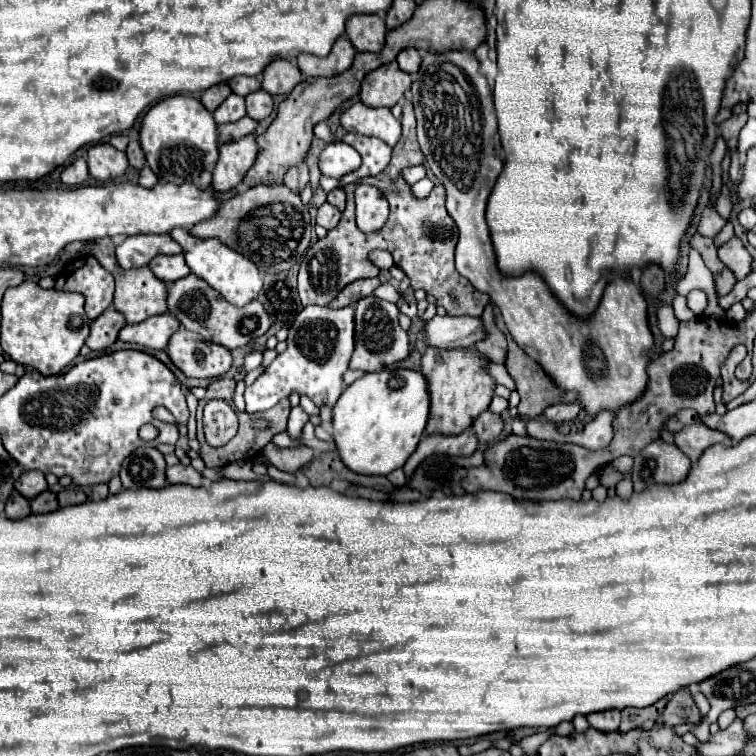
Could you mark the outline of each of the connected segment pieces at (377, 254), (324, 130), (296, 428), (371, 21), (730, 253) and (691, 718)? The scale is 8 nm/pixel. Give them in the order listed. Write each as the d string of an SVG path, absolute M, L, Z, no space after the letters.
M372 250L368 258L370 258L370 262L372 262L374 266L378 266L378 268L382 268L382 270L388 270L390 266L394 266L392 254L388 254L388 252L384 252L384 250Z
M320 122L320 124L314 128L314 136L316 136L316 138L320 138L320 140L324 140L326 144L336 142L336 136L330 132L330 128L328 128L328 124L326 124L326 122Z
M296 406L296 408L290 412L290 420L288 420L286 432L288 432L294 440L298 440L298 436L302 434L302 428L304 428L306 422L308 422L308 414L304 414L304 410L302 410L300 406Z
M378 14L352 16L346 22L346 34L358 52L380 52L386 42L386 24Z
M732 236L726 244L718 248L720 260L734 272L737 280L742 280L748 276L748 270L751 269L752 256L744 248L742 240L738 236Z
M688 688L674 692L666 704L666 710L662 714L662 722L670 726L678 726L684 722L698 722L700 720L700 710L696 708L692 694Z

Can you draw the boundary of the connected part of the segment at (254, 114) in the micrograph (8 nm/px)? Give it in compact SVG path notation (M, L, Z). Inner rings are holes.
M258 90L246 96L246 112L252 120L262 120L272 112L272 96L266 90Z

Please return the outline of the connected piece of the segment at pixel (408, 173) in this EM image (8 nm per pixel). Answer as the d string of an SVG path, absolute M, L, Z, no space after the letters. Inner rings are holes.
M420 164L420 166L408 166L408 168L402 170L402 174L404 174L404 180L408 180L410 186L412 186L418 180L426 178L426 168L424 168L424 164Z

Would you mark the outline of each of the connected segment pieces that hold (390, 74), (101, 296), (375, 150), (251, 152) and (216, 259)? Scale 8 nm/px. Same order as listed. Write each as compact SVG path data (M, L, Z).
M390 62L380 66L378 70L372 70L364 82L362 82L362 90L360 90L360 100L366 106L372 108L392 108L402 96L404 92L410 88L412 78L400 70L398 62Z
M90 254L66 262L64 270L56 276L56 288L84 294L86 316L90 320L98 318L106 308L110 308L114 298L114 278Z
M352 132L347 133L342 140L358 150L358 154L362 156L362 164L360 164L358 170L354 170L354 172L346 174L344 178L340 178L340 188L346 186L346 184L350 184L350 182L356 182L358 178L380 174L388 166L392 148L388 144L384 144L382 140Z
M250 134L242 140L222 144L220 158L212 172L210 186L220 192L234 190L242 182L242 178L250 170L250 166L254 164L256 154L258 154L258 146L254 140L254 134Z
M176 228L170 232L170 236L184 248L184 258L188 268L192 270L192 274L200 276L202 280L206 280L214 290L220 292L222 298L226 298L232 306L246 306L248 302L252 302L258 292L262 290L262 276L260 270L256 268L256 264L248 258L244 258L242 254L226 248L222 242L218 242L216 238L208 238L208 240L200 240L200 238L192 238L188 234L188 230L184 228Z

